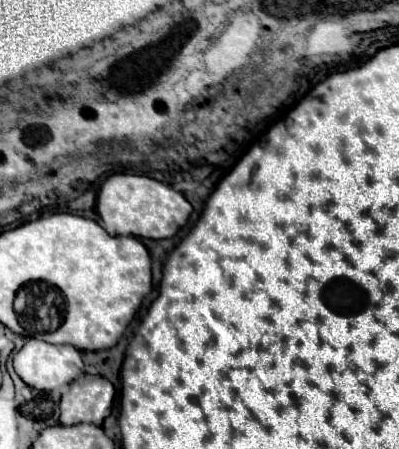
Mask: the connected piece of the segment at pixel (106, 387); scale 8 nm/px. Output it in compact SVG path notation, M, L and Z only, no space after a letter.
M83 374L69 384L67 392L61 396L61 424L73 426L81 422L91 422L101 426L111 414L115 388L103 376Z

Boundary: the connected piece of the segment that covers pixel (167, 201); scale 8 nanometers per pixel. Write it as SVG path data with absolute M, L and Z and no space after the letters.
M139 174L109 176L101 186L97 198L97 212L103 220L105 230L109 234L125 234L135 238L171 238L177 234L181 226L185 226L191 210L191 204L185 200L181 192L173 190L169 184Z

